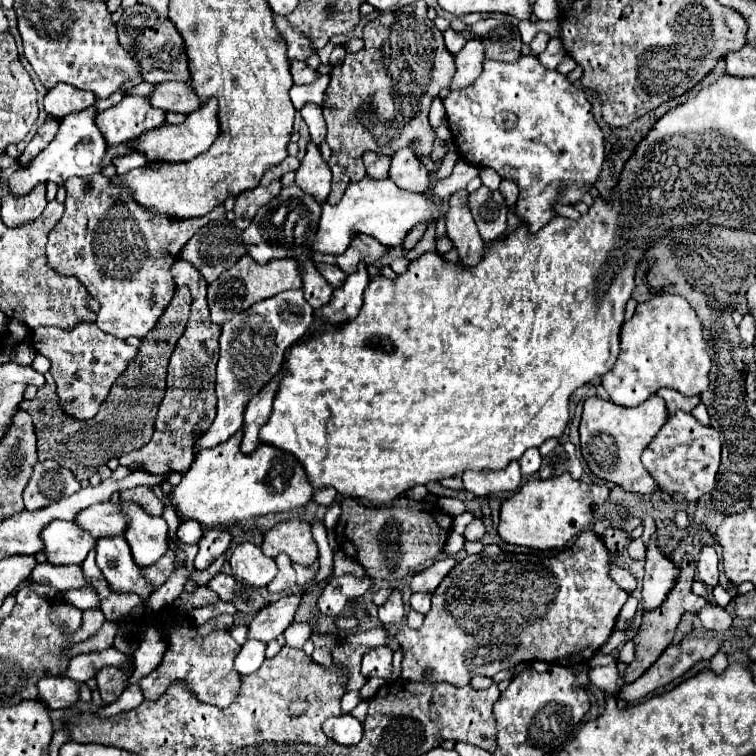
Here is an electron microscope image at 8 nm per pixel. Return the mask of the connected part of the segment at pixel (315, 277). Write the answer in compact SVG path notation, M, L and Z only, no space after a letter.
M303 260L303 294L305 300L313 306L313 308L321 308L331 300L333 288L327 284L327 280L319 274L319 270L315 268L313 260Z

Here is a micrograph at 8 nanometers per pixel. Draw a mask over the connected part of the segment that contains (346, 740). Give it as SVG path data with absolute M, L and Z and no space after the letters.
M341 714L337 718L325 720L323 732L337 744L355 746L355 744L359 744L359 740L363 736L363 724L357 718L353 718L351 714Z

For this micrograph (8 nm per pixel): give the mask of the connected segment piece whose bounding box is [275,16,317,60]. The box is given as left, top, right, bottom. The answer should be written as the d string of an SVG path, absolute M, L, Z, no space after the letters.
M275 16L277 22L277 30L285 36L287 40L287 56L291 60L307 60L309 56L317 54L317 50L313 48L313 42L309 36L305 36L303 32L297 32L291 28L291 24L287 22L285 16Z

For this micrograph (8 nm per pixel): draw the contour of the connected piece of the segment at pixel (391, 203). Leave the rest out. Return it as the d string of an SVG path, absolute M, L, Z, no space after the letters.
M365 176L363 180L349 184L343 198L335 206L327 202L321 204L321 220L319 220L317 236L311 248L313 252L319 252L319 254L339 256L349 248L351 238L355 234L373 236L383 246L395 248L403 244L405 236L417 224L425 224L425 226L437 224L439 218L441 218L441 204L437 204L431 196L401 190L393 184L391 178L375 180L371 176Z

